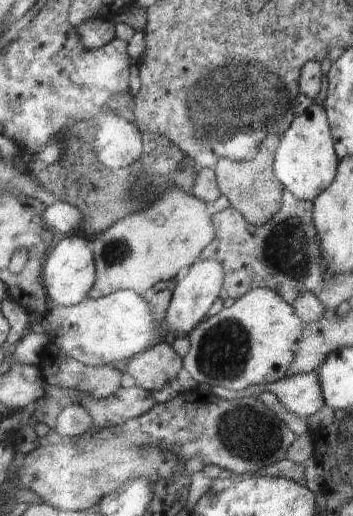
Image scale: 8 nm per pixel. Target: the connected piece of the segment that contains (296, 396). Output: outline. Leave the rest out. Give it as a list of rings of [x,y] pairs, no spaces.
[[[315,372],[285,376],[280,381],[257,388],[257,394],[261,390],[271,390],[288,412],[303,418],[315,414],[325,403]]]

